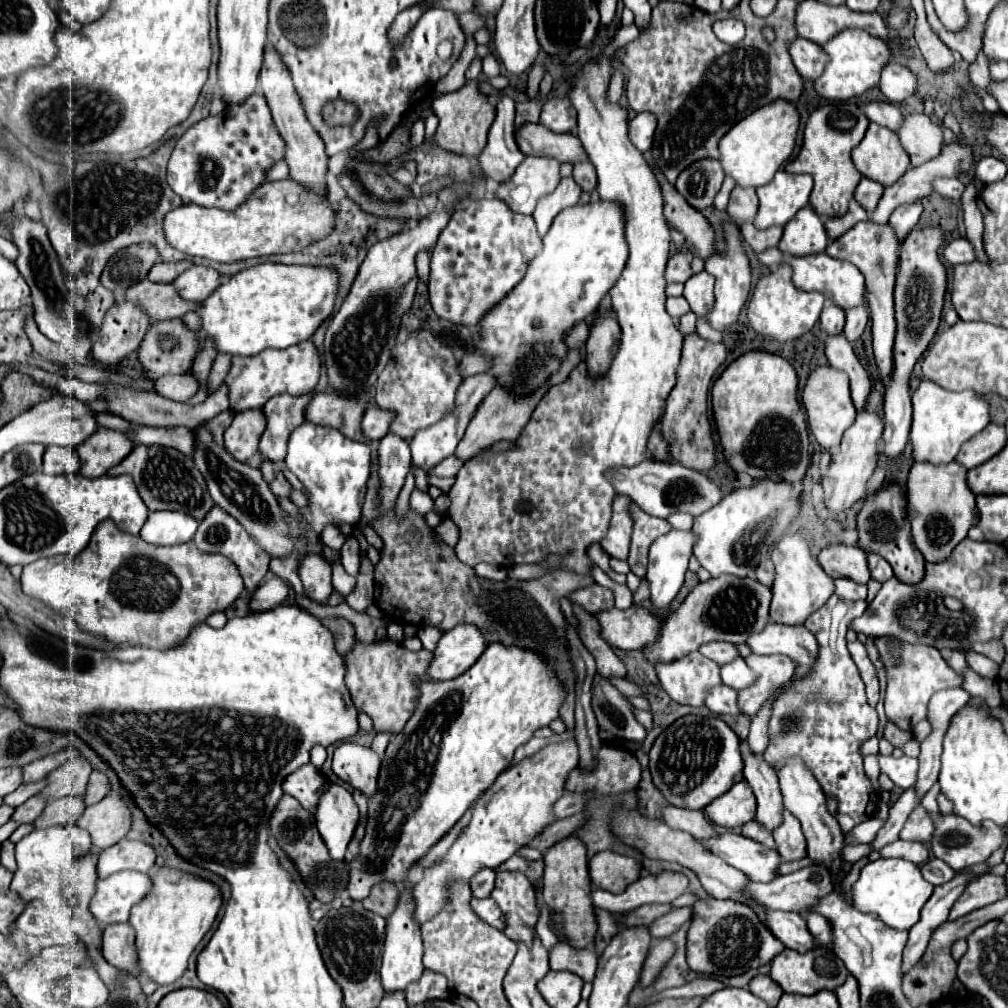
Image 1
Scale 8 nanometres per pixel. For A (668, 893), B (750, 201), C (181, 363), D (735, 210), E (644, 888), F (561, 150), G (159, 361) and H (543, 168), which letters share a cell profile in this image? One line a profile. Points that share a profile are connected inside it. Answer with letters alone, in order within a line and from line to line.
A E
B D
C G
F
H

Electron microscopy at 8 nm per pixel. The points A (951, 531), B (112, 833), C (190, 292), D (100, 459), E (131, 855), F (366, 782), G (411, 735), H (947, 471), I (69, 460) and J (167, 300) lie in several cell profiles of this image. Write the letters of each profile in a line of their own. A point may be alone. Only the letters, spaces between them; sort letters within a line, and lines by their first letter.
A H
B
C
D
E
F
G
I
J

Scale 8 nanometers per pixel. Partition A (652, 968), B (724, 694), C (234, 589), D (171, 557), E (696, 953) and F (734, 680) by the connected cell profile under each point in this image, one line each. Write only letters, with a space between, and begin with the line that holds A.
A
B
C D
E
F

